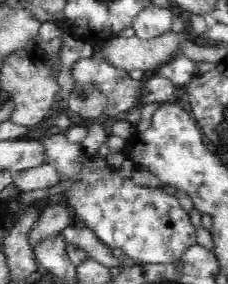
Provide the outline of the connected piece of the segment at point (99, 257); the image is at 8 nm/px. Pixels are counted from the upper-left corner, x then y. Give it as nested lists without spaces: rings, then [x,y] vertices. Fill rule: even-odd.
[[[73,224],[69,228],[63,228],[61,234],[67,236],[69,244],[75,244],[81,250],[85,250],[93,260],[97,260],[97,262],[101,262],[101,264],[105,264],[109,268],[115,268],[115,266],[121,268],[121,260],[111,254],[113,248],[103,244],[103,240],[95,234],[95,230],[85,228],[81,224]]]

